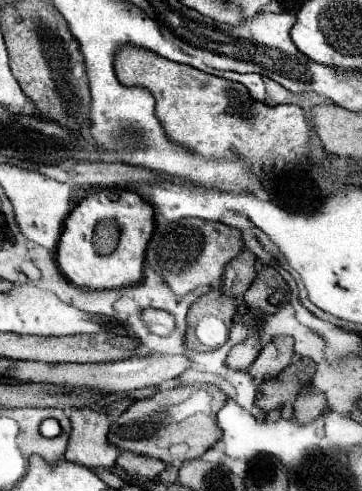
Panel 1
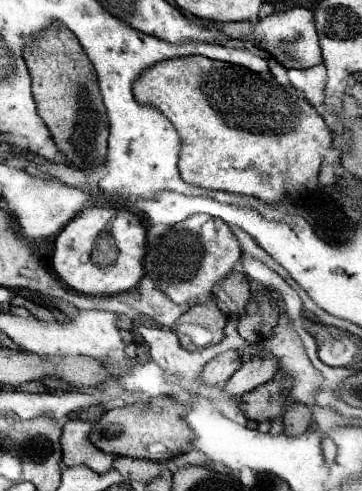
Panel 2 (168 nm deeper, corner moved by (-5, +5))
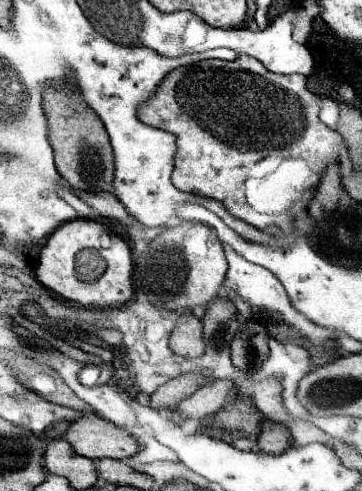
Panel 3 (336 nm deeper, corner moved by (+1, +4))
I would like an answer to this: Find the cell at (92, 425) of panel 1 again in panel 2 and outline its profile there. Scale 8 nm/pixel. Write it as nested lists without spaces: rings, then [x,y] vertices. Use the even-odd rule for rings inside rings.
[[[68,421],[62,429],[62,463],[66,467],[86,465],[94,473],[106,473],[112,469],[114,457],[108,457],[108,453],[100,453],[90,441],[88,433],[92,431],[94,423],[88,421]]]

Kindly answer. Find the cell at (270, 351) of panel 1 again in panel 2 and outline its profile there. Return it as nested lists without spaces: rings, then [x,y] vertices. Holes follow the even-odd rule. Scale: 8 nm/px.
[[[264,355],[252,357],[226,381],[224,391],[230,397],[240,397],[256,389],[258,385],[270,381],[274,375],[276,375],[276,361],[272,361],[272,357],[264,357]]]

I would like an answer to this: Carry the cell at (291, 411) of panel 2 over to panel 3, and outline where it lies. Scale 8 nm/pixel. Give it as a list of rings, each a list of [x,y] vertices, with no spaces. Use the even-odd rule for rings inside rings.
[[[264,420],[262,434],[258,436],[260,450],[268,454],[280,454],[290,446],[290,430],[284,424],[276,424],[270,420]]]

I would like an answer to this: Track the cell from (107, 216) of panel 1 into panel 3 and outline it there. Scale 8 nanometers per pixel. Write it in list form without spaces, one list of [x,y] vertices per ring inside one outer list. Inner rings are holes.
[[[76,218],[64,222],[50,234],[40,252],[36,278],[42,286],[68,302],[86,308],[114,308],[132,296],[132,250],[102,222]]]

